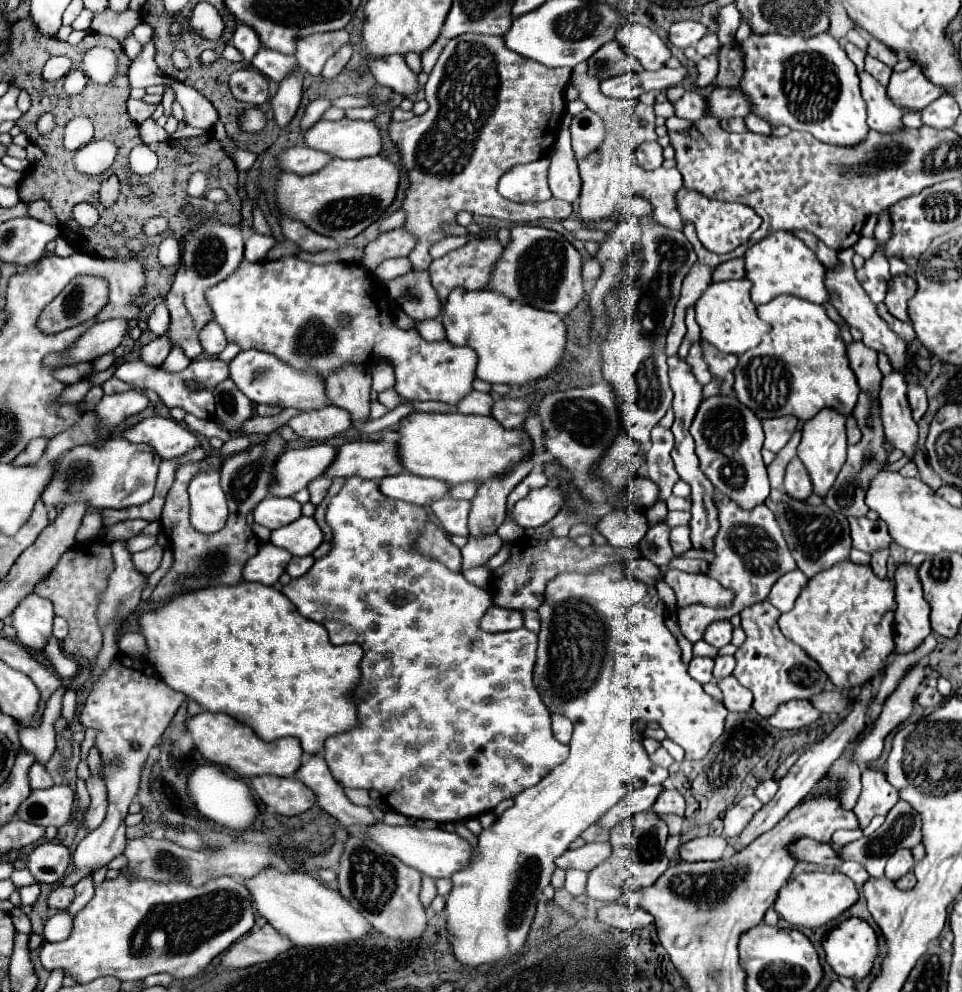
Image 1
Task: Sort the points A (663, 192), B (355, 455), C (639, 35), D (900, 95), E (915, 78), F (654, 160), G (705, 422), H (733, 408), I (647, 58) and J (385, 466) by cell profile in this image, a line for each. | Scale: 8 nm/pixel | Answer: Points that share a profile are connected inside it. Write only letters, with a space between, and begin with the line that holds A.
A
B J
C I
D E
F
G H

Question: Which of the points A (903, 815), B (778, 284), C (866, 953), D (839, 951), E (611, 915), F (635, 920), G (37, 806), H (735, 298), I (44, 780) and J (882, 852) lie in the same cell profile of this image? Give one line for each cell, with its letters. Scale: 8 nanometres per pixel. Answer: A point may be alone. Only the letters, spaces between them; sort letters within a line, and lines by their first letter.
A J
B
C D
E F
G
H
I

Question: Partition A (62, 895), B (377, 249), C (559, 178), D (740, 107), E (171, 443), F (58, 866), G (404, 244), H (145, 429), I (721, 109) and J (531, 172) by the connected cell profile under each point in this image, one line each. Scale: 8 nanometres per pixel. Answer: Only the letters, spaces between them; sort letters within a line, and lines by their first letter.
A
B G
C
D I
E H
F
J

